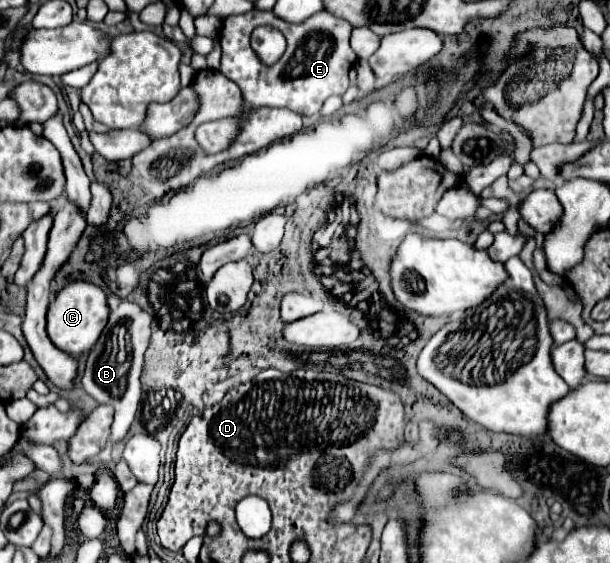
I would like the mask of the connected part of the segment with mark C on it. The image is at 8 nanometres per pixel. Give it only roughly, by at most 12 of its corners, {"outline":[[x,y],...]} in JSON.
{"outline":[[66,285],[48,305],[46,333],[80,357],[108,319],[106,293]]}

